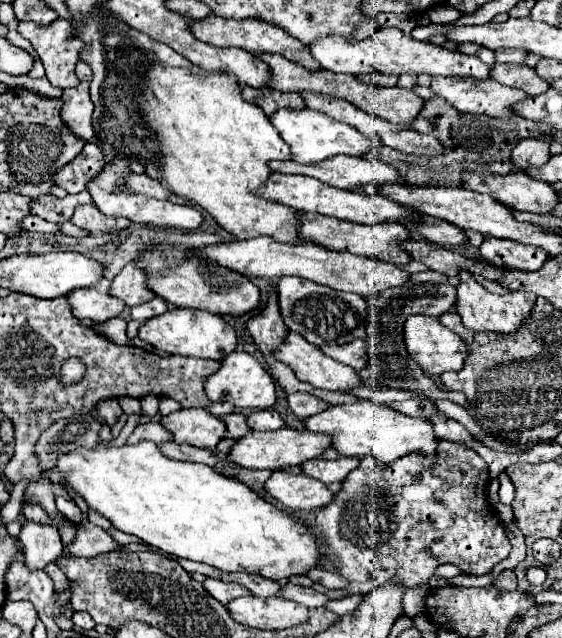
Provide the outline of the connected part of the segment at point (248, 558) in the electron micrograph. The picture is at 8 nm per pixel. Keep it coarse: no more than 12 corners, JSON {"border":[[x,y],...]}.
{"border":[[154,442],[60,454],[64,488],[178,558],[276,582],[304,524]]}

